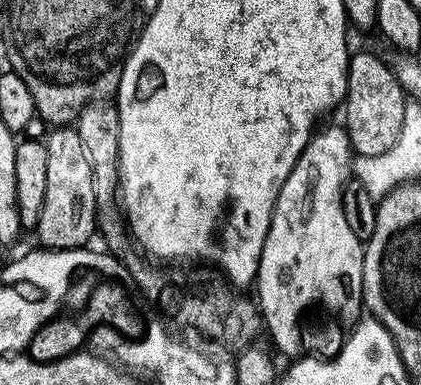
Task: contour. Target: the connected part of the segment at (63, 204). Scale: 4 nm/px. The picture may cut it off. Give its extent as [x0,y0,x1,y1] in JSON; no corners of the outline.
[34,125,97,250]

